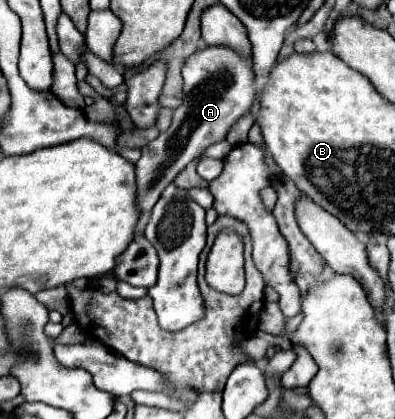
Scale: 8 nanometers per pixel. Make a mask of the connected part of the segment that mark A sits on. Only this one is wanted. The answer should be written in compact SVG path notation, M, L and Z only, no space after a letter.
M205 46L191 54L183 68L183 104L175 108L169 130L161 132L143 148L137 166L137 204L141 212L149 212L159 200L161 192L175 180L175 176L211 144L225 140L231 126L245 116L255 102L255 72L253 56L243 58L229 46Z

